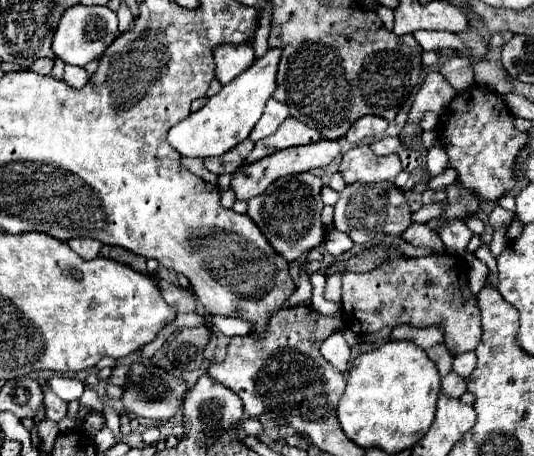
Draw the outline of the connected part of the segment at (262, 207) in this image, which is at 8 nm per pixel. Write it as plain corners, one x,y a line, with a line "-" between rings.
302,172
272,182
264,194
248,200
248,216
256,222
268,242
284,254
288,264
300,262
316,244
324,240
326,230
320,222
320,210
324,206
320,200
320,188
322,180
318,176
312,172

